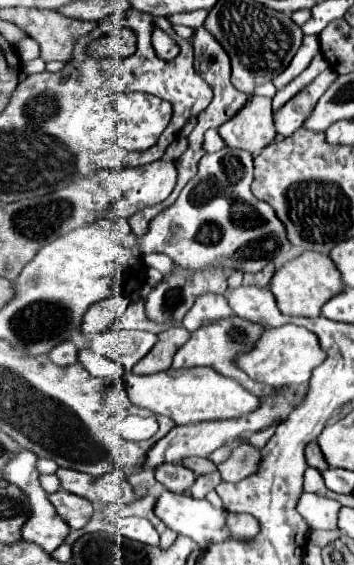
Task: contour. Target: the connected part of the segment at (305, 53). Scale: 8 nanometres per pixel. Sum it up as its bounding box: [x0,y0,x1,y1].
[274,37,320,89]

